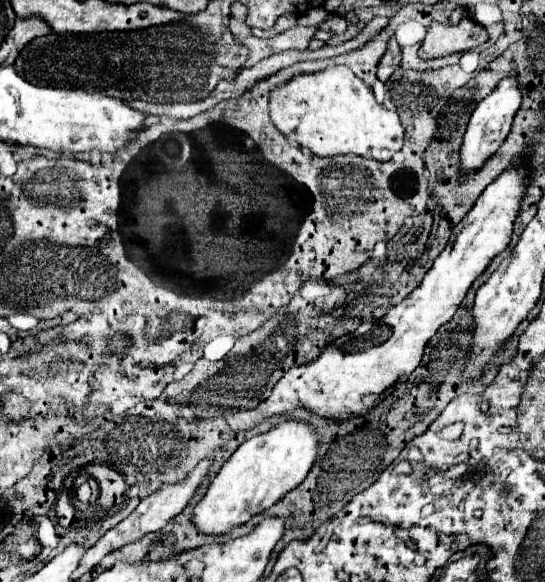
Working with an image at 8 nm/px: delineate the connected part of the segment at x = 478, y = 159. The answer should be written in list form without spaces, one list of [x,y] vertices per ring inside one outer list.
[[[507,75],[505,79],[501,79],[499,85],[485,99],[481,99],[477,103],[477,107],[469,119],[465,137],[463,137],[463,145],[461,145],[461,161],[463,161],[461,167],[465,171],[475,171],[475,169],[483,167],[483,163],[489,159],[489,155],[493,155],[501,147],[501,143],[509,135],[511,121],[519,107],[521,107],[521,89],[519,89],[519,81],[515,75]]]

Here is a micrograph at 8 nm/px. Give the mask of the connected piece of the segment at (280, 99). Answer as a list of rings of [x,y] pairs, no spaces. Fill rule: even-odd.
[[[333,65],[317,73],[295,75],[269,93],[273,125],[295,145],[307,147],[319,157],[355,153],[389,161],[403,145],[403,127],[397,111],[379,105],[373,91],[345,65]]]

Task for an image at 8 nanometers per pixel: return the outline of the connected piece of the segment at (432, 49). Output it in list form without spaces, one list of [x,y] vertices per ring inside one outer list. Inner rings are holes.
[[[463,17],[459,25],[443,25],[433,21],[429,25],[425,41],[421,43],[419,57],[421,59],[445,57],[451,53],[469,51],[477,45],[483,45],[485,41],[487,41],[487,31],[469,17]]]

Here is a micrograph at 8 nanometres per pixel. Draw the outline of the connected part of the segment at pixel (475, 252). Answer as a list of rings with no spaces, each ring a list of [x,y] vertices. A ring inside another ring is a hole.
[[[521,167],[503,171],[453,229],[447,247],[435,259],[417,289],[413,289],[385,317],[361,323],[359,329],[325,345],[317,359],[285,371],[273,387],[271,397],[261,401],[255,409],[225,413],[229,429],[247,431],[265,417],[293,411],[297,405],[331,419],[349,419],[349,415],[365,415],[365,411],[371,411],[381,401],[379,395],[385,393],[385,389],[413,373],[421,361],[425,343],[429,343],[437,329],[455,315],[473,281],[485,271],[491,259],[509,245],[525,185],[527,171],[521,171]]]

